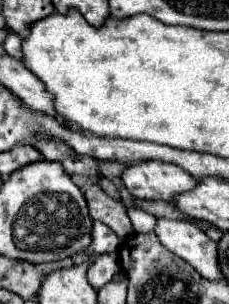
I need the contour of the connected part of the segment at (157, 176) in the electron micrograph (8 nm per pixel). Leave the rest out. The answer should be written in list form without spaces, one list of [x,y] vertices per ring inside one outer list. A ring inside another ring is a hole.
[[[138,162],[122,174],[128,192],[140,200],[172,200],[196,188],[196,178],[166,162]]]

